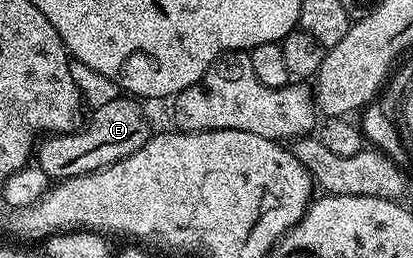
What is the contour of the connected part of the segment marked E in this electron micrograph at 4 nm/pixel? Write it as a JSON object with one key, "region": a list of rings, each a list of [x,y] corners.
{"region":[[[131,98],[108,102],[106,106],[94,109],[92,116],[95,117],[92,120],[90,117],[78,132],[48,135],[44,139],[47,141],[44,144],[42,141],[37,148],[39,169],[50,176],[52,181],[58,182],[66,180],[68,176],[80,176],[107,168],[113,162],[141,150],[141,146],[145,146],[145,142],[151,139],[153,127],[147,121],[146,114],[134,103],[138,104]]]}

